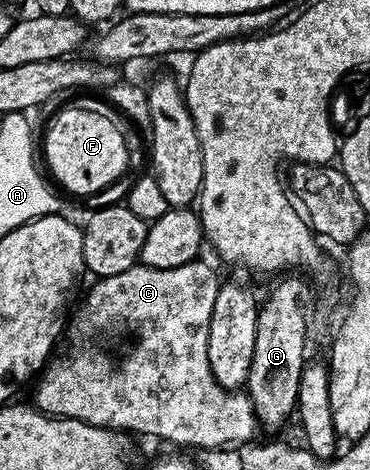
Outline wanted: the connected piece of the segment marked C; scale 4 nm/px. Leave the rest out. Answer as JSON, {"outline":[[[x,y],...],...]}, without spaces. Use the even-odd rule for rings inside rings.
{"outline":[[[196,260],[172,270],[136,264],[125,272],[117,272],[117,276],[92,281],[87,303],[75,318],[75,338],[79,343],[68,354],[52,357],[43,367],[34,383],[34,409],[52,418],[72,418],[106,430],[148,434],[175,446],[192,446],[198,452],[250,443],[257,431],[250,395],[226,390],[217,384],[213,368],[209,368],[209,316],[213,316],[221,278],[203,261]],[[114,326],[128,326],[135,333],[135,347],[120,360],[119,366],[105,351],[87,343]]]}

